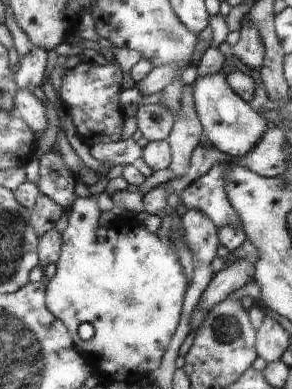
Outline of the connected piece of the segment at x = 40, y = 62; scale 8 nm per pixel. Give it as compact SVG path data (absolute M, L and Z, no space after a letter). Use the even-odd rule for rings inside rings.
M42 46L35 48L24 56L23 62L16 69L16 80L19 88L24 90L36 90L42 87L46 80L46 70L48 70L48 49Z

